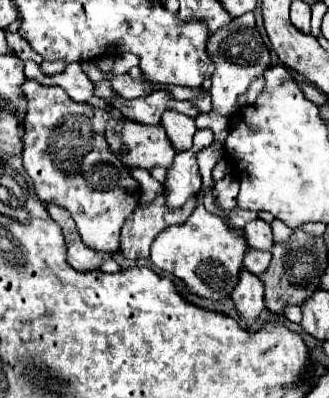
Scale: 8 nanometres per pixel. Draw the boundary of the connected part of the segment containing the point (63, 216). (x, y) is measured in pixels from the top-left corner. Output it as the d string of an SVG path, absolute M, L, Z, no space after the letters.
M47 205L47 211L51 215L51 219L55 219L65 235L65 243L69 249L69 263L73 269L87 273L87 271L97 271L101 269L103 263L103 255L99 251L93 251L89 247L85 247L85 243L81 241L81 235L77 235L73 217L69 215L69 211L65 211L59 205Z

